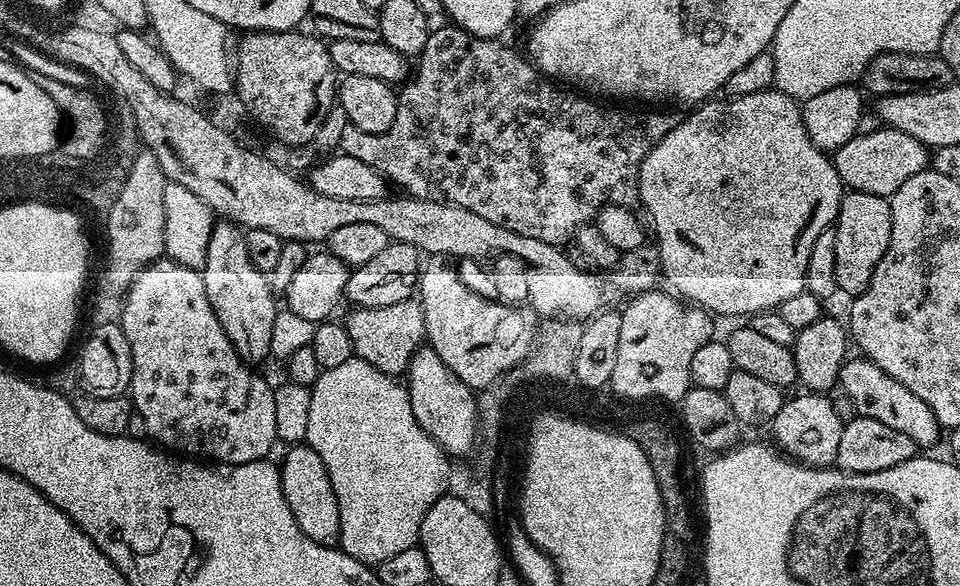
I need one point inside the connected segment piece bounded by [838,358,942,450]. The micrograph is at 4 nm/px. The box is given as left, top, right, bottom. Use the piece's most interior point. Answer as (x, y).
(875, 395)

